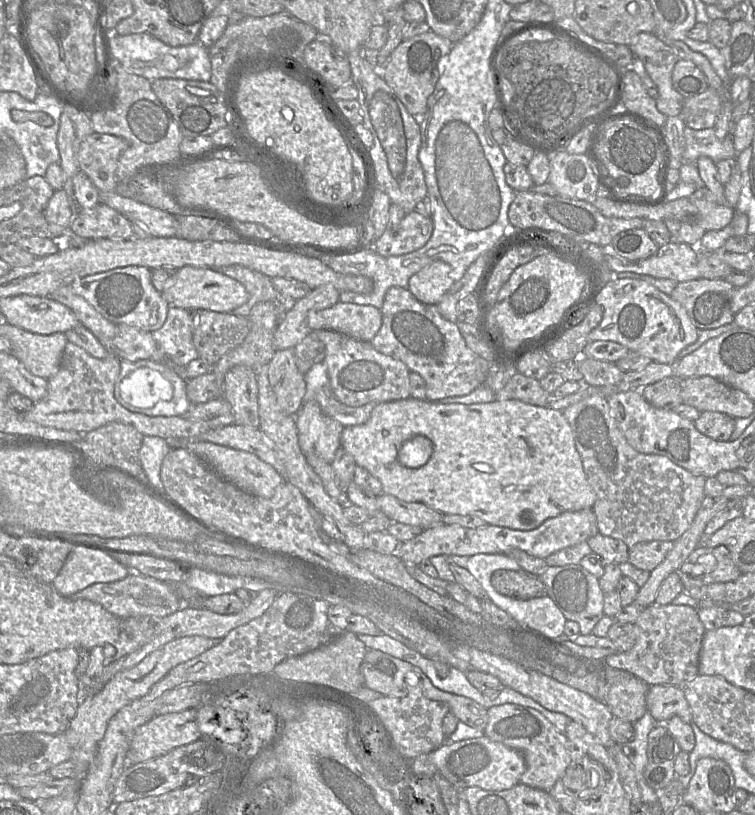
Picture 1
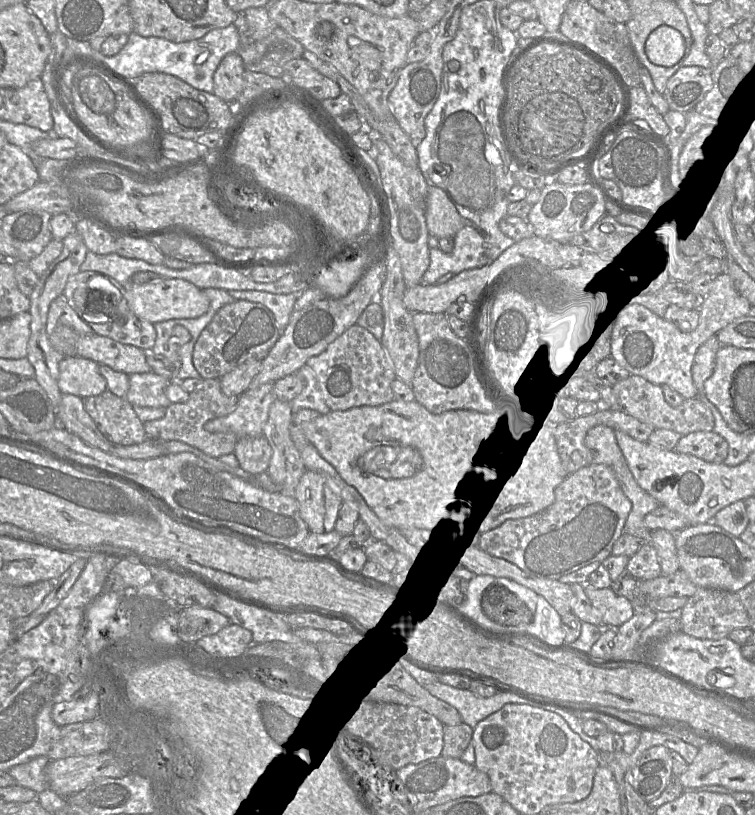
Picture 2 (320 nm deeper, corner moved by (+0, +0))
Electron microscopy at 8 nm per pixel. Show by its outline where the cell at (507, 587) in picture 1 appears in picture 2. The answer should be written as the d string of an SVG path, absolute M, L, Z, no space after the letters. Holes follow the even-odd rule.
M489 585L484 590L481 607L489 619L504 626L528 624L533 619L524 601L501 585Z

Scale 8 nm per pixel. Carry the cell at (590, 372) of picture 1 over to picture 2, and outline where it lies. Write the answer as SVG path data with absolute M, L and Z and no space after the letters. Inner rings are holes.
M629 375L612 386L615 404L612 410L622 411L642 423L648 424L655 429L663 428L679 433L684 436L696 431L713 431L714 416L711 410L699 397L685 399L677 407L671 406L664 398L661 386L647 381L638 375Z

